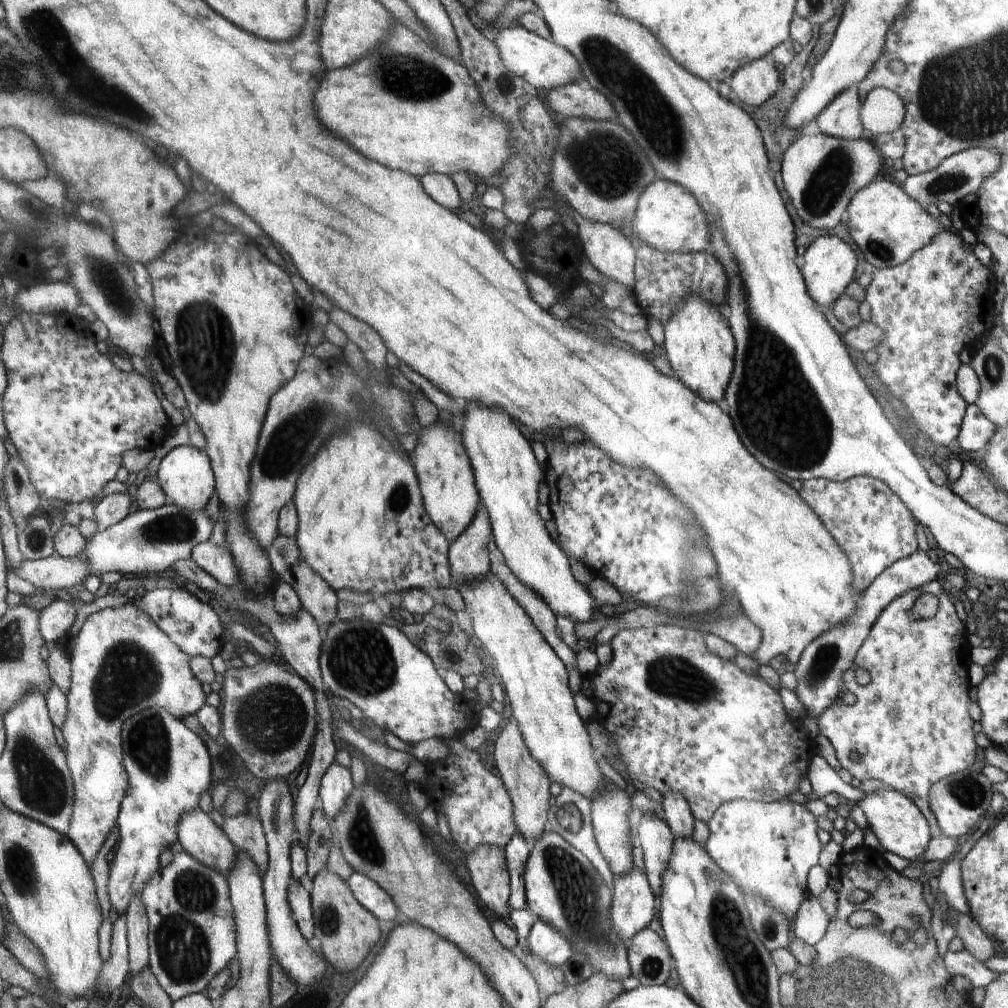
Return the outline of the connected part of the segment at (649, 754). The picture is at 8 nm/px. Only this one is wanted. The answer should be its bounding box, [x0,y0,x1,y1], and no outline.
[588,624,818,823]

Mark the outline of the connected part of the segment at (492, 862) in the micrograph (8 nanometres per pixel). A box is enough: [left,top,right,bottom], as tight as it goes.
[465,846,511,920]

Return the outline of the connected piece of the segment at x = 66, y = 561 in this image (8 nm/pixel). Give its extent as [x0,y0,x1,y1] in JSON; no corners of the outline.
[19,557,90,590]

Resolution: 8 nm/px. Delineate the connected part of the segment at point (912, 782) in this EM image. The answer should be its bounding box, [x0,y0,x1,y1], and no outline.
[818,579,976,798]

